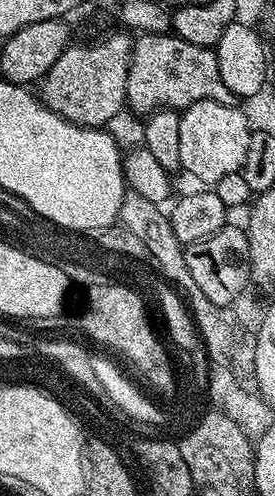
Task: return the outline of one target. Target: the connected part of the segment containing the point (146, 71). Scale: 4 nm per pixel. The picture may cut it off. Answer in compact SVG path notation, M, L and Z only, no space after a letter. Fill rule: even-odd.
M172 32L147 33L134 40L125 99L128 108L137 115L148 115L156 109L183 111L200 101L214 101L224 105L237 105L239 101L219 75L216 52L195 47L195 43L187 43Z

